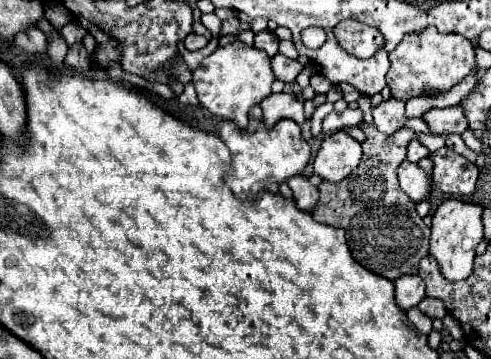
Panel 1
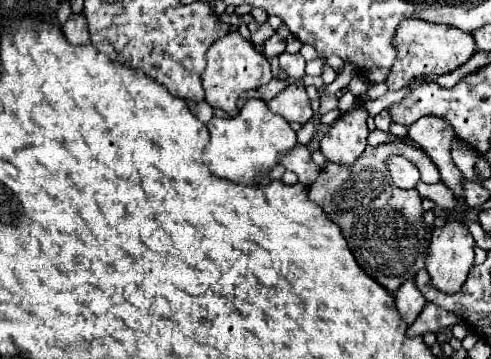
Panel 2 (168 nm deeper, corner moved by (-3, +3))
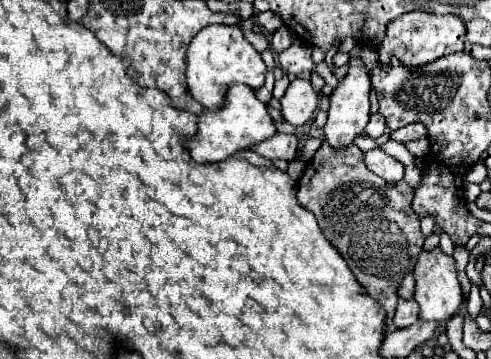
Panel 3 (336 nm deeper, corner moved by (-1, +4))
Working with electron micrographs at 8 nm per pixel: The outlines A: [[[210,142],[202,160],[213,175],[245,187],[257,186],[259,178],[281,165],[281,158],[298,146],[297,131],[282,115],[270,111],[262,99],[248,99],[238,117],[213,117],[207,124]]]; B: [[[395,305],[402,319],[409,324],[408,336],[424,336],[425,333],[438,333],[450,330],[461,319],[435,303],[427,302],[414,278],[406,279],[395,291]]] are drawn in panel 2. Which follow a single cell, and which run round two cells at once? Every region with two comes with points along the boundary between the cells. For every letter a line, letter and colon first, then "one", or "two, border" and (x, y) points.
A: one
B: two, border (426, 301), (420, 312), (409, 324)

